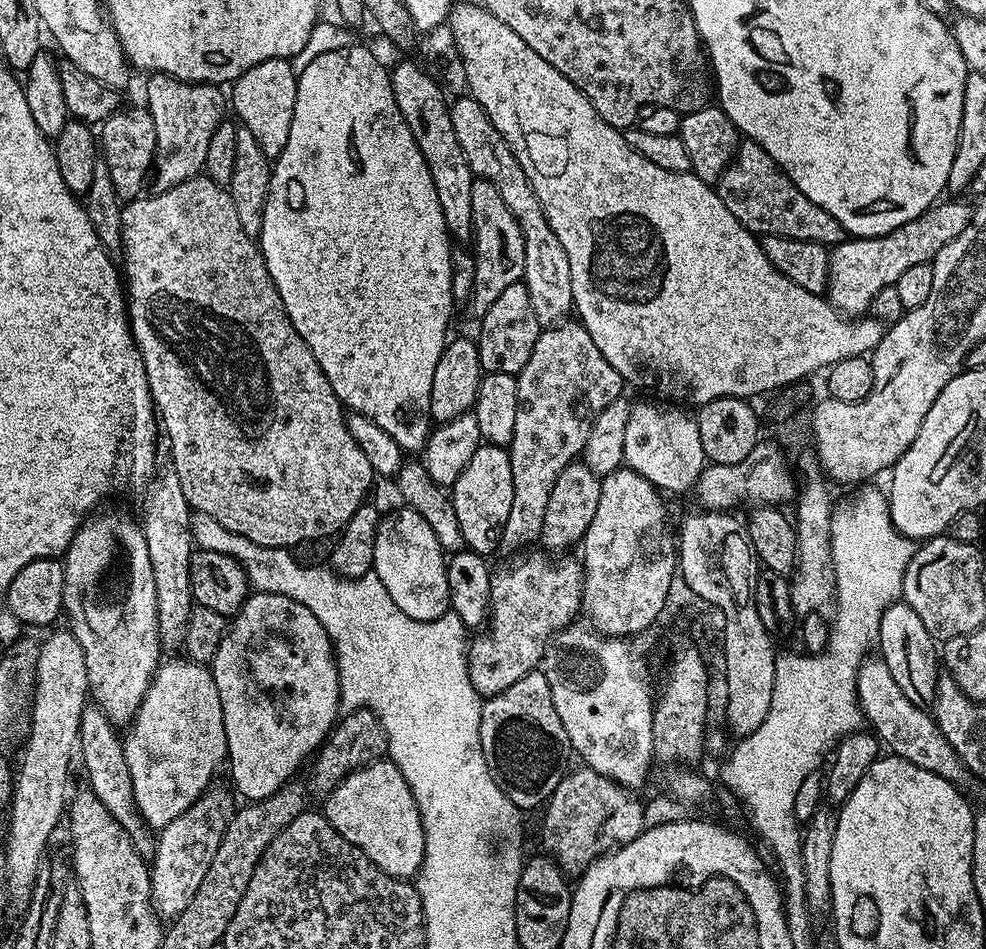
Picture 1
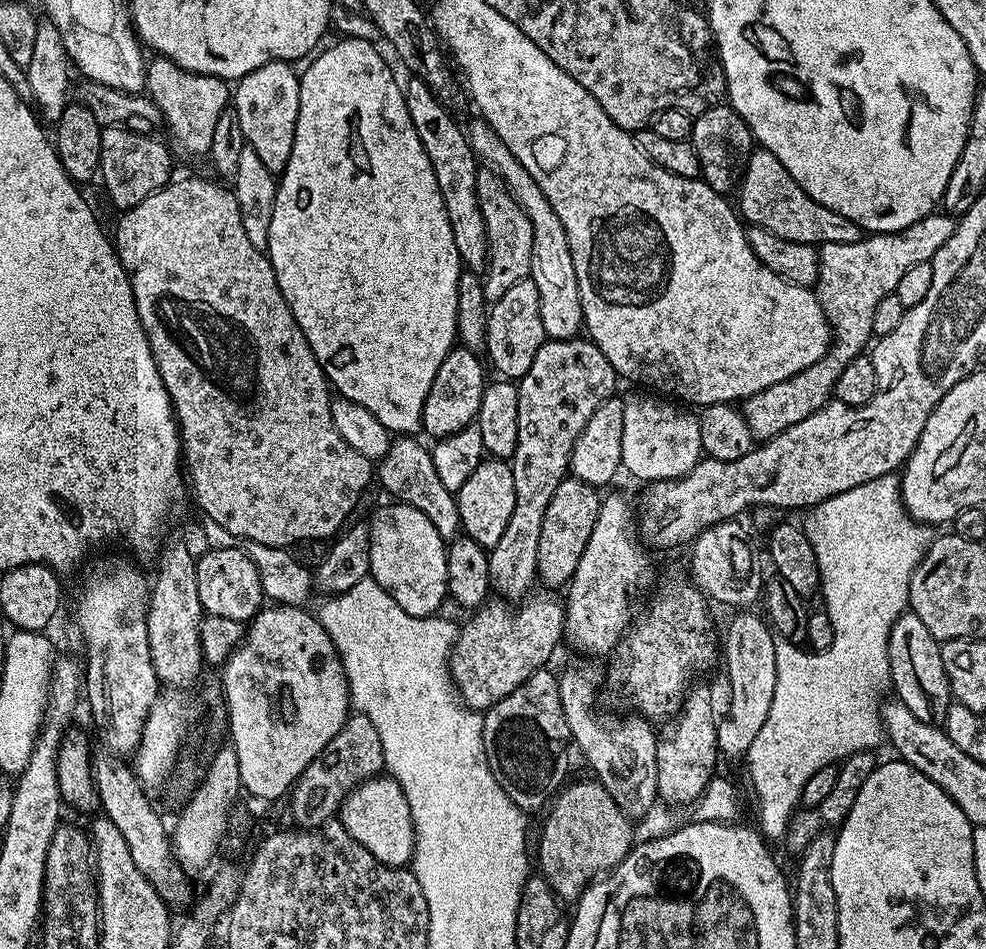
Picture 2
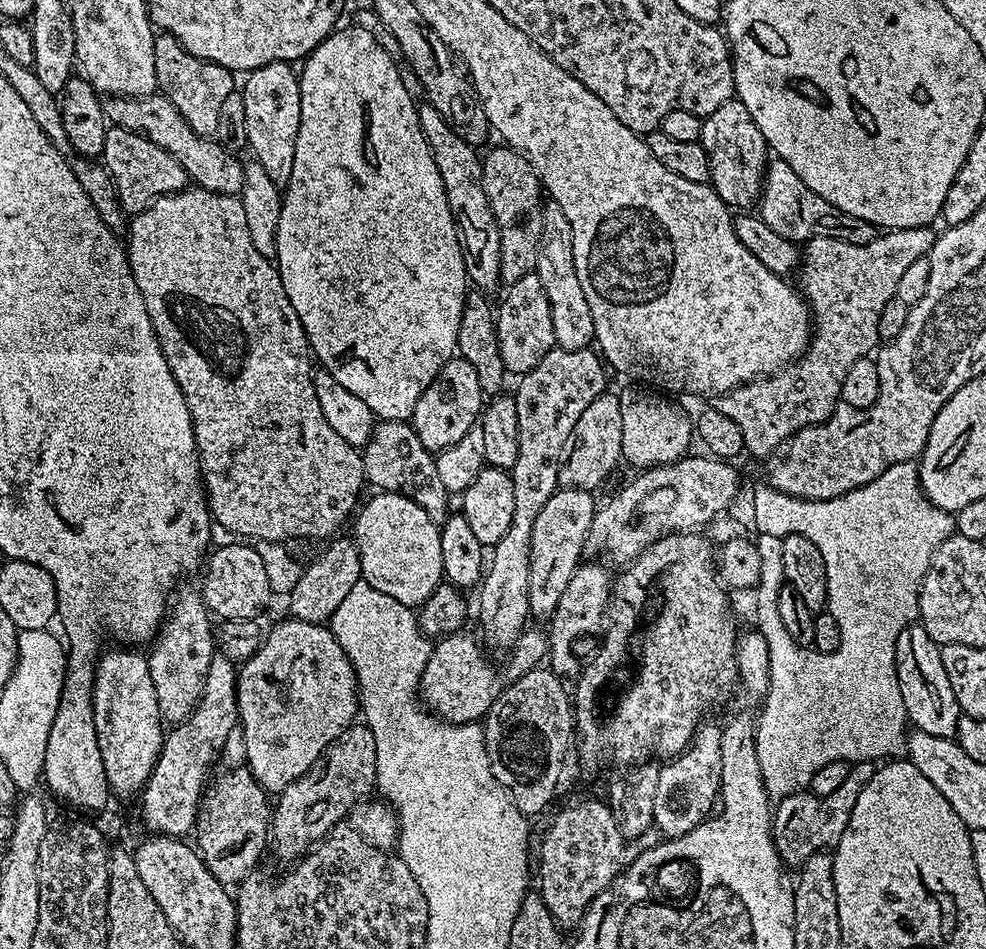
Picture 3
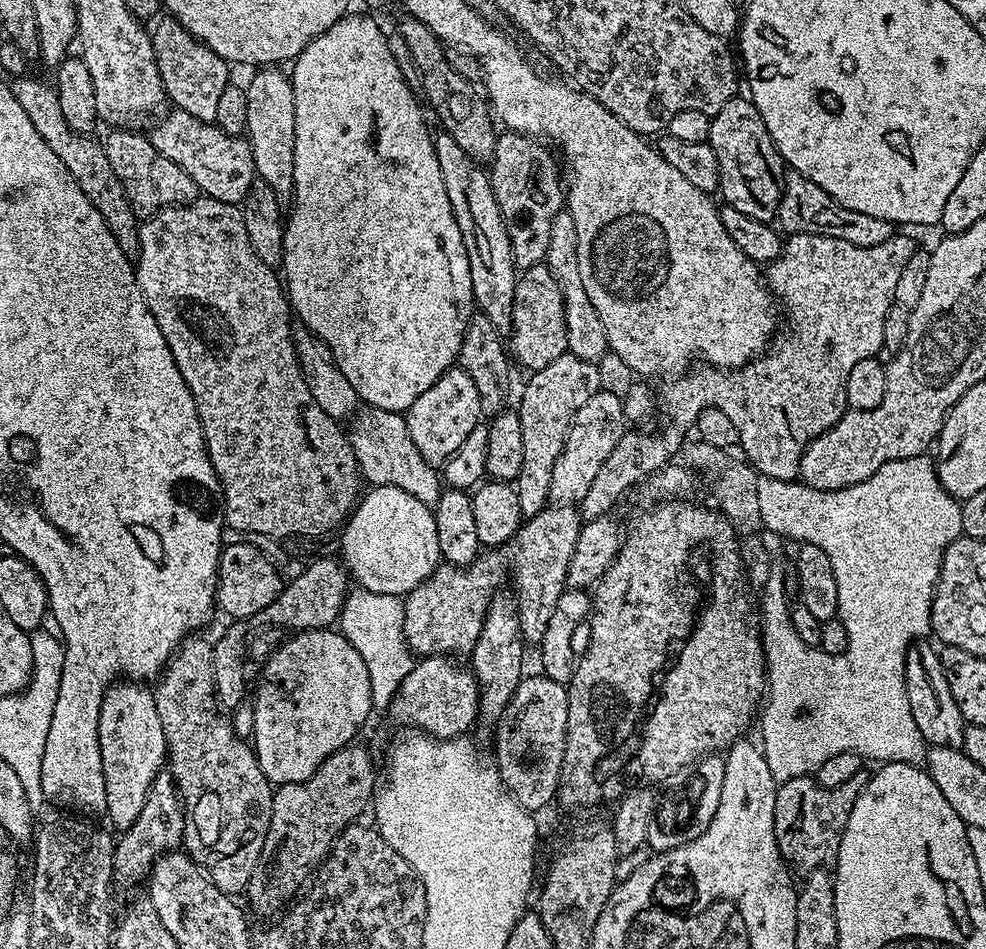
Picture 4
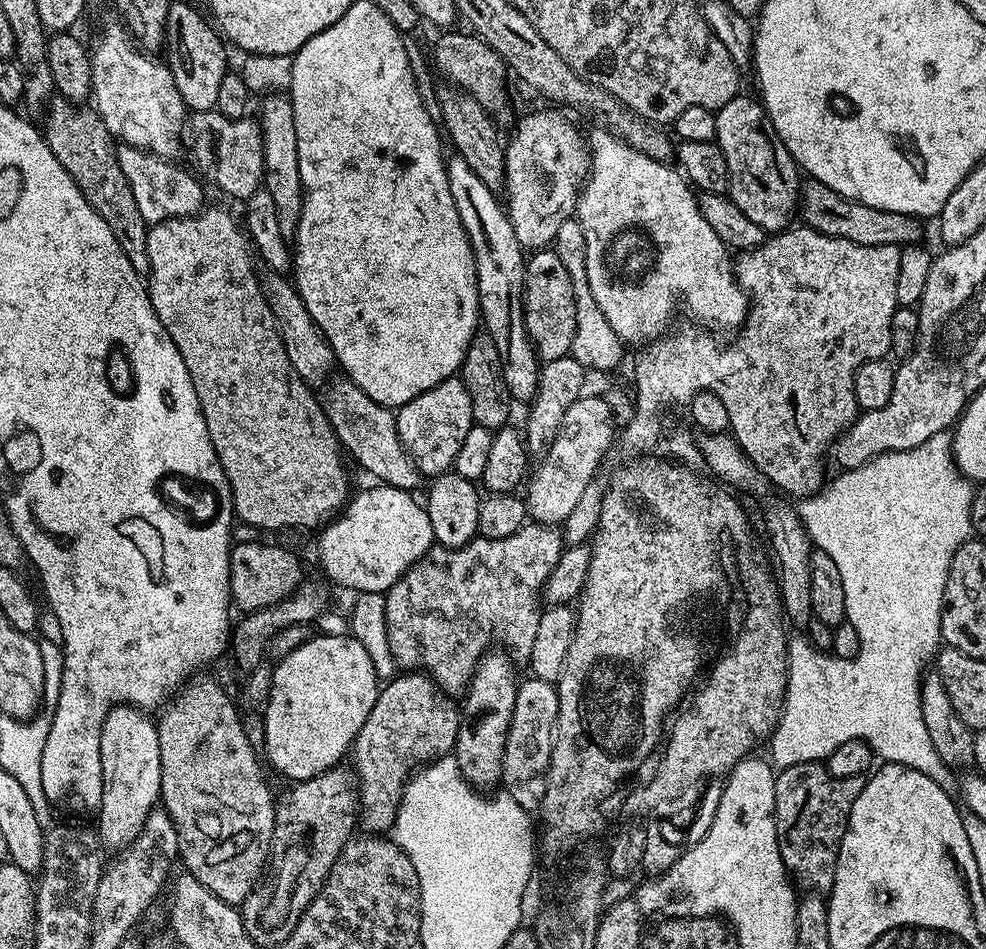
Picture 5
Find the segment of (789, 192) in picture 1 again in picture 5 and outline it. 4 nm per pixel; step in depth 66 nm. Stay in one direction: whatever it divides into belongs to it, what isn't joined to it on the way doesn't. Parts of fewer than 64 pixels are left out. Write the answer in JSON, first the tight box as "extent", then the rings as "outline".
{"extent":[799,178,921,246],"outline":[[[811,178],[803,181],[800,190],[799,215],[804,215],[803,223],[834,238],[846,238],[862,246],[915,245],[920,240],[921,221],[915,216],[894,214],[890,210],[874,210],[874,206],[862,206],[862,202],[847,200],[842,194],[830,190],[822,182]]]}

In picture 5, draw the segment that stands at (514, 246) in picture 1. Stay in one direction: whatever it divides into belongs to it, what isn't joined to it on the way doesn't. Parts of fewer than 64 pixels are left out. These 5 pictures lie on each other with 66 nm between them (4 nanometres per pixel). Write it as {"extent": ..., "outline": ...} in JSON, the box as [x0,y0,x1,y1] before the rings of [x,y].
{"extent":[502,110,590,250],"outline":[[[554,110],[558,112],[532,112],[529,116],[524,116],[516,124],[516,129],[512,132],[512,137],[507,137],[506,147],[504,150],[504,186],[502,189],[503,195],[506,197],[506,211],[510,222],[514,226],[514,234],[518,234],[518,242],[525,250],[544,250],[555,241],[558,229],[562,227],[562,222],[573,219],[576,215],[576,204],[580,200],[582,185],[588,179],[590,171],[590,153],[585,137],[580,136],[580,132],[563,116],[563,111]]]}

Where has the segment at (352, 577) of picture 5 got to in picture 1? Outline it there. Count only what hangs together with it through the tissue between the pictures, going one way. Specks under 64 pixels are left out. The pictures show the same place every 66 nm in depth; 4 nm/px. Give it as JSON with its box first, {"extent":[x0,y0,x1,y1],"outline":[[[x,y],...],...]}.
{"extent":[372,506,449,622],"outline":[[[401,506],[381,519],[374,538],[372,571],[378,574],[386,594],[394,598],[394,606],[415,620],[430,622],[449,611],[448,566],[446,553],[438,544],[434,530],[422,514],[409,506]]]}

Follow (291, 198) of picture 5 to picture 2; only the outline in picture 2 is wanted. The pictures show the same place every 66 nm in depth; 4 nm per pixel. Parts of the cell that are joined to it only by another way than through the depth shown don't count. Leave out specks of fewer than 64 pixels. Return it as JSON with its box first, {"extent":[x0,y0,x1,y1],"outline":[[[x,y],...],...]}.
{"extent":[234,60,300,172],"outline":[[[275,60],[235,81],[234,107],[247,147],[256,151],[266,170],[283,172],[286,162],[290,162],[290,150],[294,150],[294,130],[300,113],[300,78],[295,67]]]}

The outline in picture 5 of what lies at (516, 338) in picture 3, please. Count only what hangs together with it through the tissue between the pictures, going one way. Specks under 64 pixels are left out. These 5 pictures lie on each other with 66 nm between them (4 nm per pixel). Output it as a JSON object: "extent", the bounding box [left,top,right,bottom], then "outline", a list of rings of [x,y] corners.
{"extent":[524,250,576,361],"outline":[[[536,250],[527,257],[524,266],[524,321],[528,336],[541,361],[557,360],[569,355],[576,329],[574,286],[566,266],[554,250]]]}

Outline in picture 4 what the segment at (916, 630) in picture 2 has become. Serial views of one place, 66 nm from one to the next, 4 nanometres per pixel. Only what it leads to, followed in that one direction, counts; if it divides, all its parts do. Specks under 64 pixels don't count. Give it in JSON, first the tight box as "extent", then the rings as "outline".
{"extent":[904,642,966,749],"outline":[[[913,642],[908,647],[904,659],[904,681],[906,698],[910,698],[910,714],[914,714],[918,730],[922,730],[925,745],[933,748],[963,749],[966,725],[962,718],[962,710],[958,710],[954,694],[950,694],[950,686],[946,683],[939,651],[924,643],[928,642]]]}

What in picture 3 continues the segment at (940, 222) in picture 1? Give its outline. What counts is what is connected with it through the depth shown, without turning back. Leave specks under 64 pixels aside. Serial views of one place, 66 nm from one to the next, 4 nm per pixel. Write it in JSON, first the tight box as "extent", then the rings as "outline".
{"extent":[714,226,937,456],"outline":[[[928,226],[897,228],[878,234],[865,244],[851,244],[834,238],[814,236],[803,245],[798,269],[798,277],[800,276],[798,288],[810,313],[808,349],[780,371],[759,380],[751,380],[748,384],[717,395],[714,400],[714,407],[722,414],[726,414],[726,418],[731,418],[738,426],[738,430],[742,430],[744,447],[749,453],[752,451],[756,456],[768,456],[798,430],[820,424],[830,418],[837,404],[841,403],[842,382],[850,366],[854,366],[854,362],[858,362],[863,356],[872,356],[874,349],[881,343],[878,334],[878,314],[882,314],[882,306],[886,306],[886,302],[894,299],[898,282],[909,265],[915,259],[927,256],[937,238],[937,233],[931,232],[932,230]]]}

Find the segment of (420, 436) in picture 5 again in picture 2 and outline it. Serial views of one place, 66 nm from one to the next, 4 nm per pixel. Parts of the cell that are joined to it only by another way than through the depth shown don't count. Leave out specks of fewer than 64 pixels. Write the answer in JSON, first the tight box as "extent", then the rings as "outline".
{"extent":[420,346,486,438],"outline":[[[453,346],[446,358],[442,358],[442,366],[438,366],[438,374],[434,374],[430,394],[426,394],[424,409],[420,415],[423,431],[428,431],[432,438],[449,436],[475,421],[486,387],[485,365],[482,360],[480,365],[480,360],[477,353],[463,346]]]}

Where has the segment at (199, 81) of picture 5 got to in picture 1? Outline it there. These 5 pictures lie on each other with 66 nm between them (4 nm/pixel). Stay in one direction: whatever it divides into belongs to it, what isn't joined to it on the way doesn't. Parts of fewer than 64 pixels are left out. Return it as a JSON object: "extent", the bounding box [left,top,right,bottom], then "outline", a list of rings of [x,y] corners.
{"extent":[144,72,226,193],"outline":[[[164,72],[151,73],[147,80],[144,96],[148,99],[146,107],[156,135],[155,171],[150,176],[150,188],[153,193],[158,193],[205,171],[210,138],[226,116],[226,96],[215,84],[191,84],[189,80],[179,80]]]}

